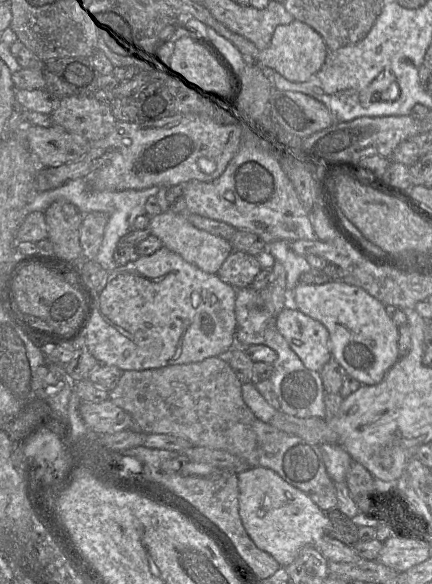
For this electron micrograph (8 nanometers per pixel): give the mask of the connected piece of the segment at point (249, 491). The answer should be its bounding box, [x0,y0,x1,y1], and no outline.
[239,467,328,567]

